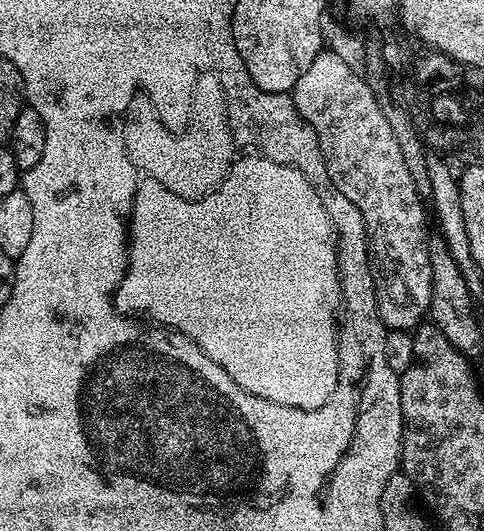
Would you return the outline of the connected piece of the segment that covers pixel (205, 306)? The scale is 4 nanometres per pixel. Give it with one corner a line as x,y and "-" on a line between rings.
259,153
241,154
221,183
199,197
192,197
196,199
183,199
178,192
171,191
166,184
152,178
156,177
144,177
137,182
136,196
132,199
132,214
128,220
128,267
114,292
117,311
129,317
147,317
153,324
181,331
186,338
196,342
206,357
210,357
210,361
222,365
232,380
252,395
303,411
313,411
326,405
340,376
340,354
336,341
342,300
340,270
336,260
336,228
328,216
321,192
310,185
307,177
298,169
290,165
278,165
278,161
270,161

